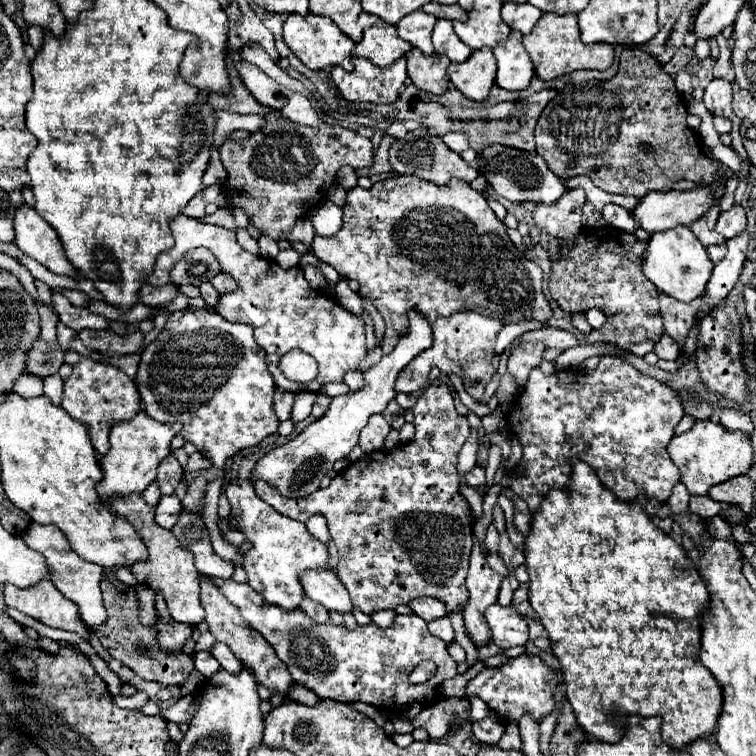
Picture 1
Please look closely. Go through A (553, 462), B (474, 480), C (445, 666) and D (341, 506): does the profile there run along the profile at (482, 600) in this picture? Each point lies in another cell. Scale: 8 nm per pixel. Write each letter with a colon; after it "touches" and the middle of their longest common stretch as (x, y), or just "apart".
A: apart
B: apart
C: apart
D: touches (466, 575)

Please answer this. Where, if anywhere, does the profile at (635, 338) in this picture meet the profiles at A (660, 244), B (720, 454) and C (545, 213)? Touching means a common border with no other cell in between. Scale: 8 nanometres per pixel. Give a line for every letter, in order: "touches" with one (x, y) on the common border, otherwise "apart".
A: touches (644, 274)
B: apart
C: touches (572, 240)

